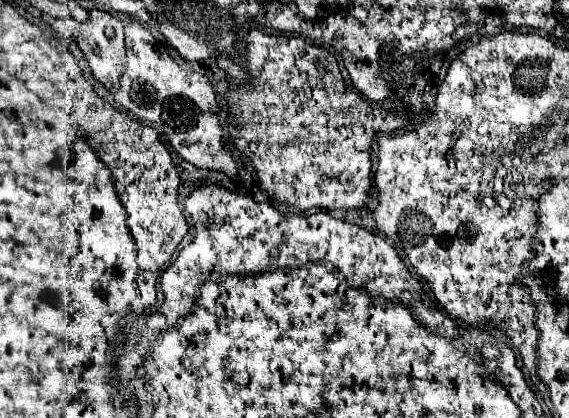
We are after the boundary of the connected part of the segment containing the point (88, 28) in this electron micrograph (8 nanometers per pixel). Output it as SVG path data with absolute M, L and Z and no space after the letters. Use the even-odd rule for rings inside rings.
M28 8L28 12L32 16L40 16L46 24L50 24L50 28L54 28L58 32L58 36L62 38L76 38L76 44L80 46L84 58L88 60L92 72L94 72L94 78L104 84L108 90L116 90L120 88L118 80L120 80L120 72L124 72L124 56L126 56L126 50L124 50L124 24L114 18L112 14L108 12L102 12L102 10L90 10L90 20L88 22L76 22L72 18L52 18L52 16L46 16L46 14L40 14L36 8Z

